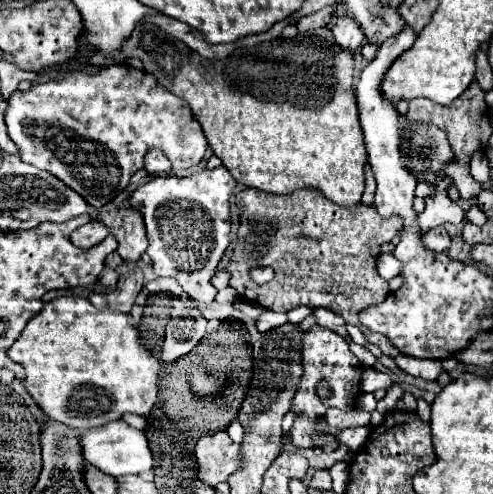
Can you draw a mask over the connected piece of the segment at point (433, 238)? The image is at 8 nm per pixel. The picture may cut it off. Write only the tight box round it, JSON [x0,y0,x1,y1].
[421,226,451,254]

